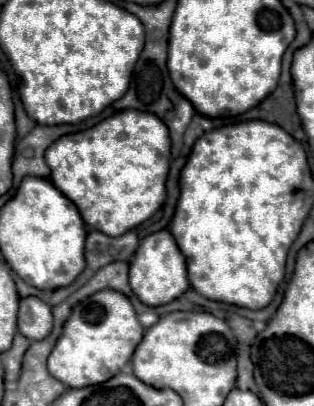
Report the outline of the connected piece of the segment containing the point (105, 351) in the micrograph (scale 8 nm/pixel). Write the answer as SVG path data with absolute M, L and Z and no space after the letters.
M105 289L77 303L63 325L63 333L49 355L49 373L67 387L81 389L109 381L131 361L135 347L143 339L143 325L137 321L131 301L119 291Z

